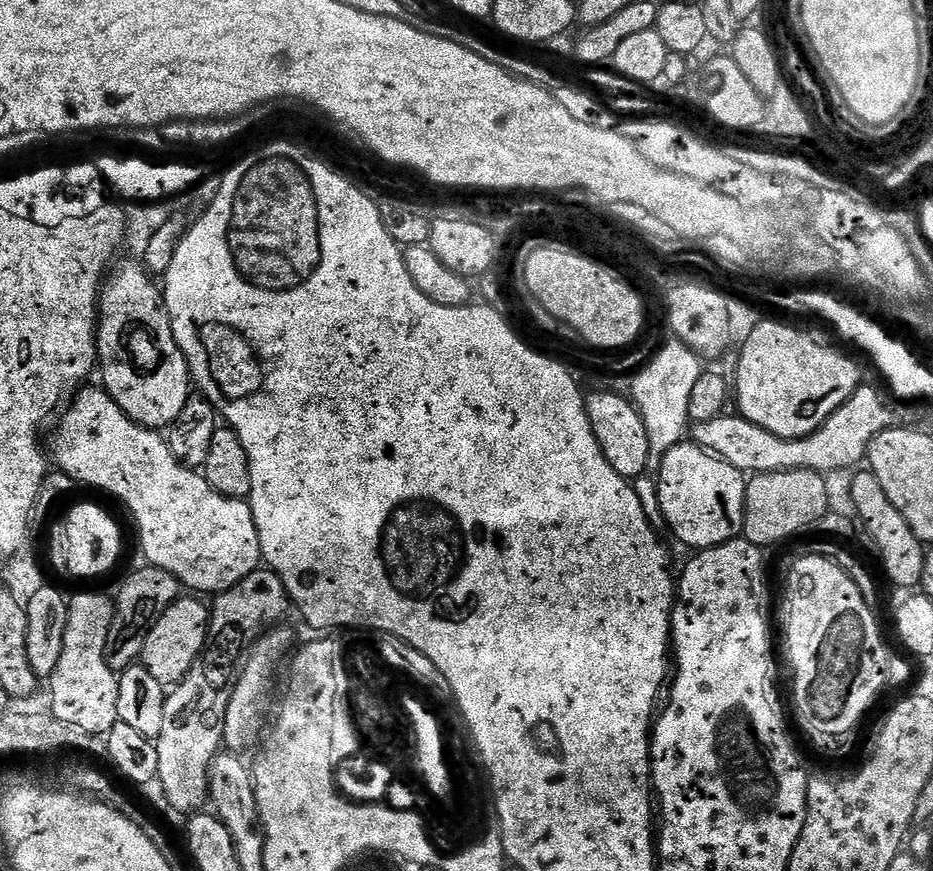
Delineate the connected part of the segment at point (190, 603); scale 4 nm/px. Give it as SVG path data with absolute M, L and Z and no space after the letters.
M181 598L168 607L161 616L156 619L155 624L147 629L148 637L144 643L144 655L142 657L142 666L150 670L153 678L158 678L158 682L165 686L175 686L180 683L182 677L194 666L194 662L204 650L208 643L208 621L210 619L210 608L207 603L203 604L203 599L192 598L196 600L187 600Z

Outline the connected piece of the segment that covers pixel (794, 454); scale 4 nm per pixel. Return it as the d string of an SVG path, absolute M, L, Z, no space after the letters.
M868 382L861 383L856 389L856 393L841 406L821 428L814 430L808 436L800 436L797 440L784 440L780 436L774 435L770 430L758 426L754 422L744 419L739 414L721 414L712 420L692 424L690 436L695 443L699 444L706 452L711 452L714 456L719 456L730 466L734 466L738 471L745 474L759 474L761 472L793 472L801 468L807 472L819 472L827 474L838 470L852 470L857 467L856 463L863 461L868 455L870 442L878 434L882 434L887 428L897 427L896 412L880 397L880 392L876 388L871 388Z

